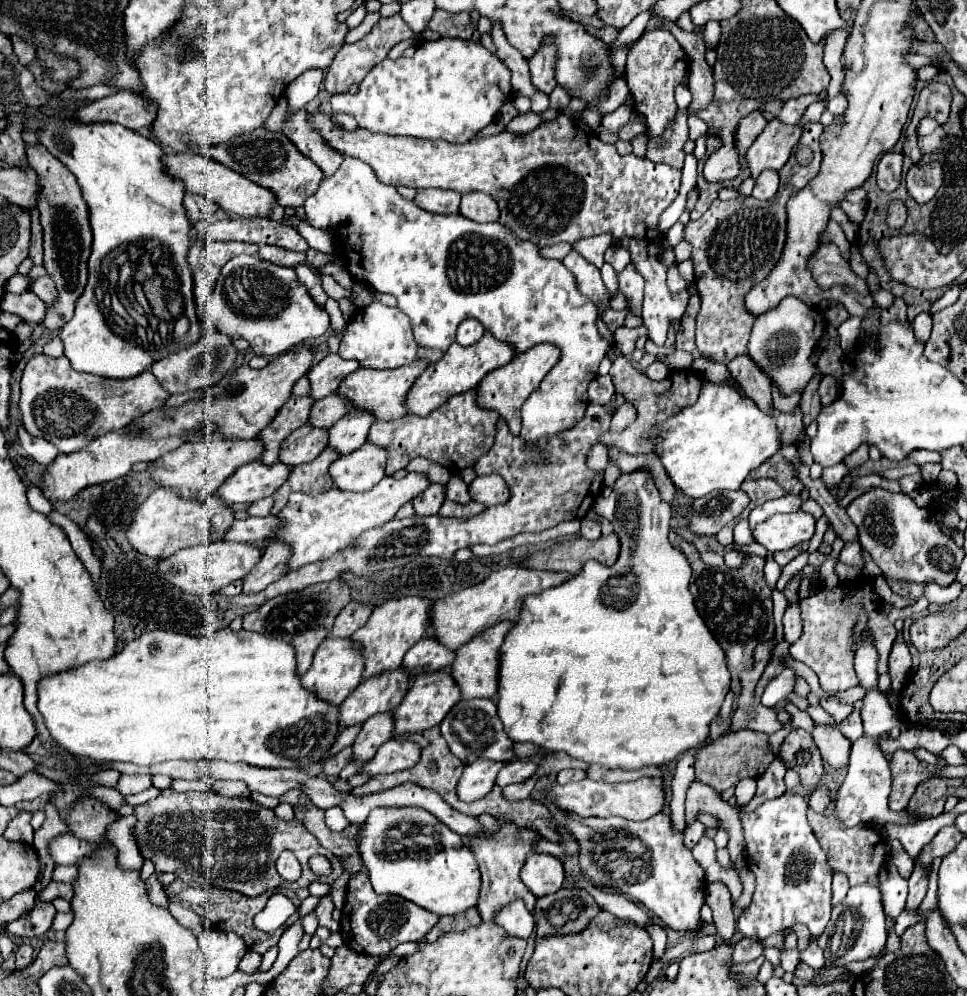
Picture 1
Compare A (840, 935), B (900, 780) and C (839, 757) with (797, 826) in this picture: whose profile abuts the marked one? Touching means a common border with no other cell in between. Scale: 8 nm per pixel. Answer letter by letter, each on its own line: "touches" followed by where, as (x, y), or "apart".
A: touches (822, 933)
B: apart
C: apart

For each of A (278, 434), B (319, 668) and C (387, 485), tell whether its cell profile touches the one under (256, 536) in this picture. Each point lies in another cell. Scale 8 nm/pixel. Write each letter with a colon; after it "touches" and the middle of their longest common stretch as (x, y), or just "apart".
A: apart
B: apart
C: touches (278, 527)

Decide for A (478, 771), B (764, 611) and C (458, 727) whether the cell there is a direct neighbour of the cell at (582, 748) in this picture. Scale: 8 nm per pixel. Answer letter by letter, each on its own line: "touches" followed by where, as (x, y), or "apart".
A: apart
B: touches (698, 610)
C: touches (502, 722)

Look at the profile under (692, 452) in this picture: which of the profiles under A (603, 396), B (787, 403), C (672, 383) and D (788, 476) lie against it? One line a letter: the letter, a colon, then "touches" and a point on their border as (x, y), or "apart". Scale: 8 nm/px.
A: apart
B: touches (787, 412)
C: touches (678, 410)
D: touches (764, 461)

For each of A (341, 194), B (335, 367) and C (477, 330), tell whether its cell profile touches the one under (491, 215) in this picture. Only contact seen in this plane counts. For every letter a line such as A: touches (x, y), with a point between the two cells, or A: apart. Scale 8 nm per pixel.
A: touches (476, 220)
B: apart
C: apart

